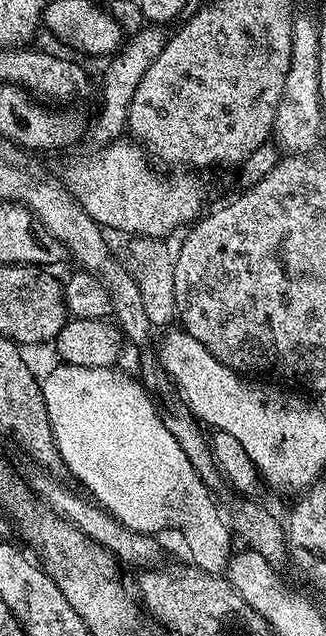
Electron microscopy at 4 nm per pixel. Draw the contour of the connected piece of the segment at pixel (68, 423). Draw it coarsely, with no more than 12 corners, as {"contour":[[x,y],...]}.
{"contour":[[116,368],[41,381],[64,468],[118,521],[234,534],[154,399]]}

